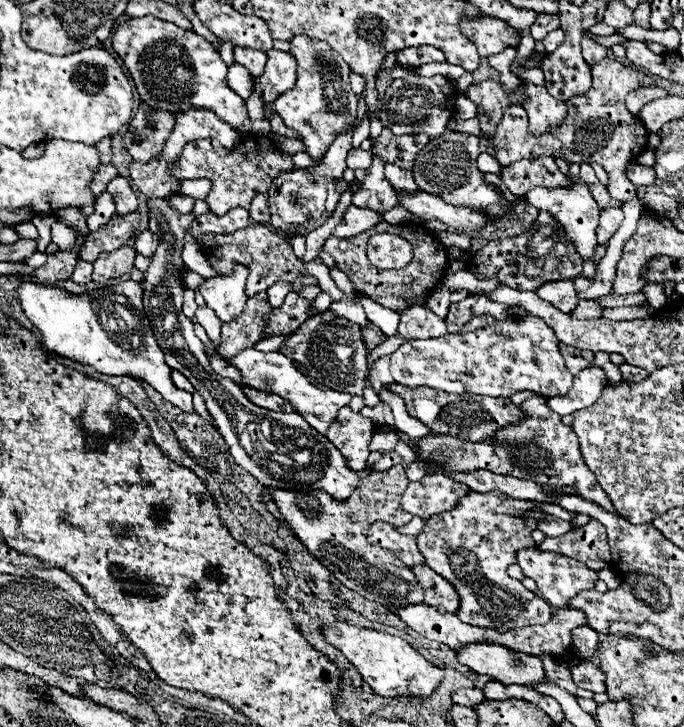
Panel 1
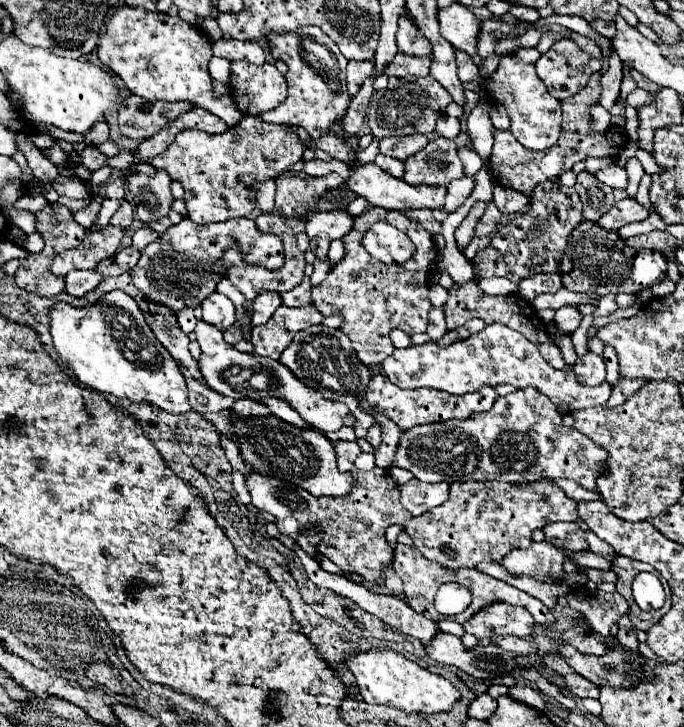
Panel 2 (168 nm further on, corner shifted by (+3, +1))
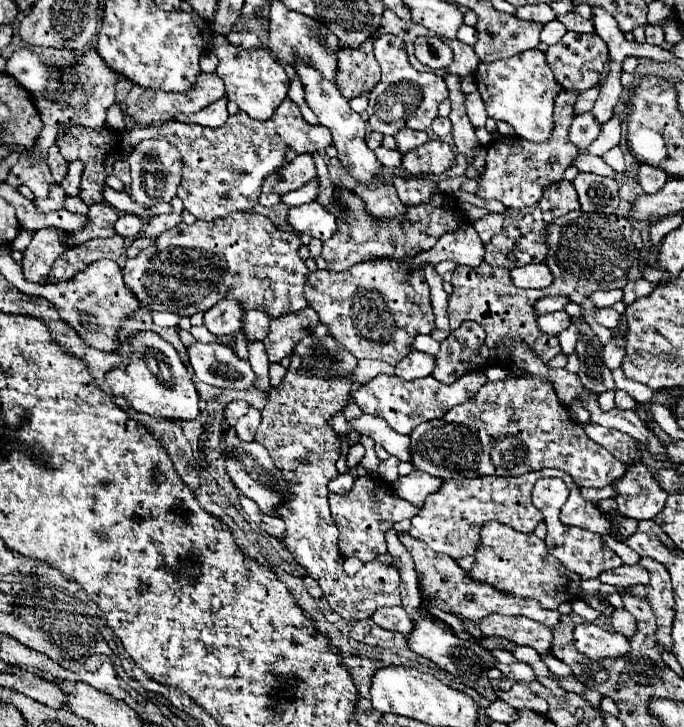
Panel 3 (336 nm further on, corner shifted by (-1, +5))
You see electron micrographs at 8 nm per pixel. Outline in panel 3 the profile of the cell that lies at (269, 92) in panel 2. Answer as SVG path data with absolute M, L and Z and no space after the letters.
M214 33L210 41L210 51L218 57L216 75L224 81L228 99L234 101L240 107L240 111L248 113L252 119L258 119L258 121L270 119L272 113L278 109L278 105L286 99L288 85L290 85L290 79L284 67L276 61L272 51L268 51L264 43L256 49L234 47L228 43L224 35L218 35L218 33Z

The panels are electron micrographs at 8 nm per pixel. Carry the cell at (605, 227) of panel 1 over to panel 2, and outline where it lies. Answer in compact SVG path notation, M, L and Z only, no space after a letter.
M624 199L624 201L618 201L608 213L604 213L600 217L598 225L604 227L604 229L608 229L608 231L616 231L616 229L620 229L626 223L642 221L646 217L648 217L648 211L642 205L638 205L638 201Z

